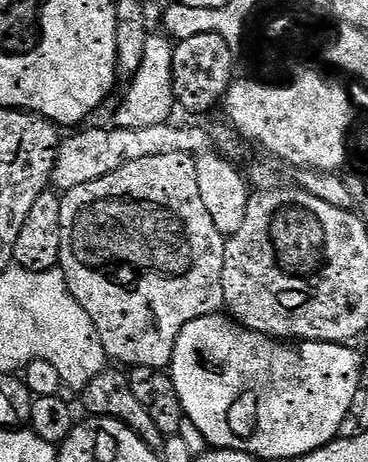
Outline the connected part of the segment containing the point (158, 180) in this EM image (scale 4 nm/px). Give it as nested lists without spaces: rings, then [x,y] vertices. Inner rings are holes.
[[[154,154],[154,158],[138,158],[138,162],[130,162],[122,166],[122,170],[114,170],[114,174],[106,174],[106,178],[86,182],[86,186],[74,186],[74,190],[63,193],[60,205],[62,206],[62,250],[58,268],[64,273],[70,294],[80,303],[82,310],[90,314],[90,322],[94,322],[94,330],[98,330],[98,338],[106,350],[109,361],[120,366],[128,364],[129,369],[167,369],[172,363],[178,334],[182,334],[185,326],[203,316],[217,315],[224,308],[222,270],[226,238],[218,230],[218,226],[214,226],[214,218],[206,214],[202,194],[198,194],[198,170],[195,159],[186,154]]]

